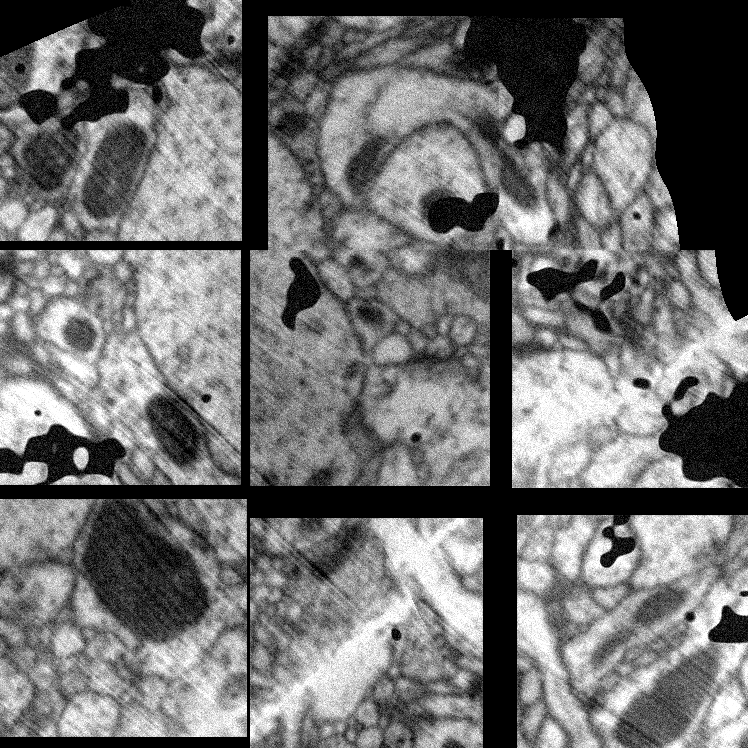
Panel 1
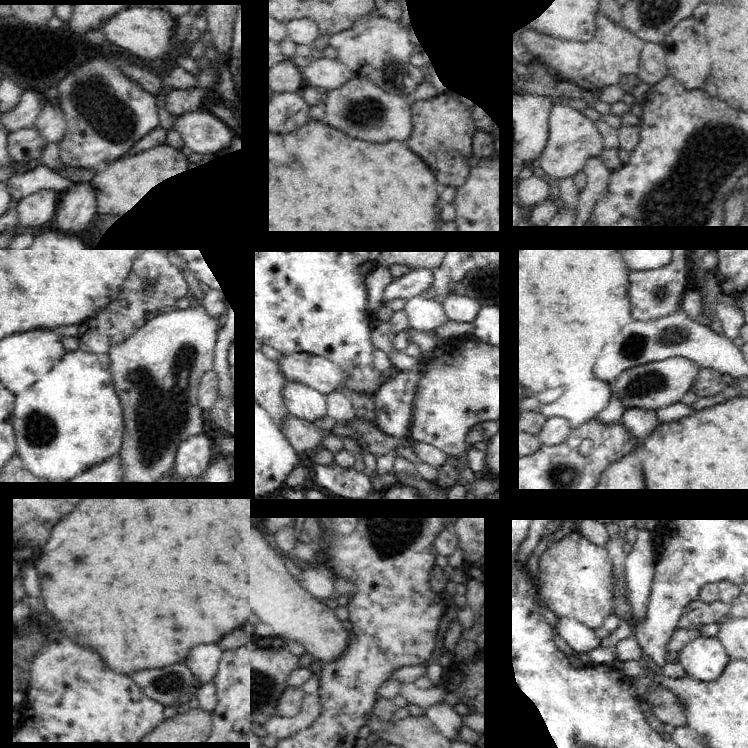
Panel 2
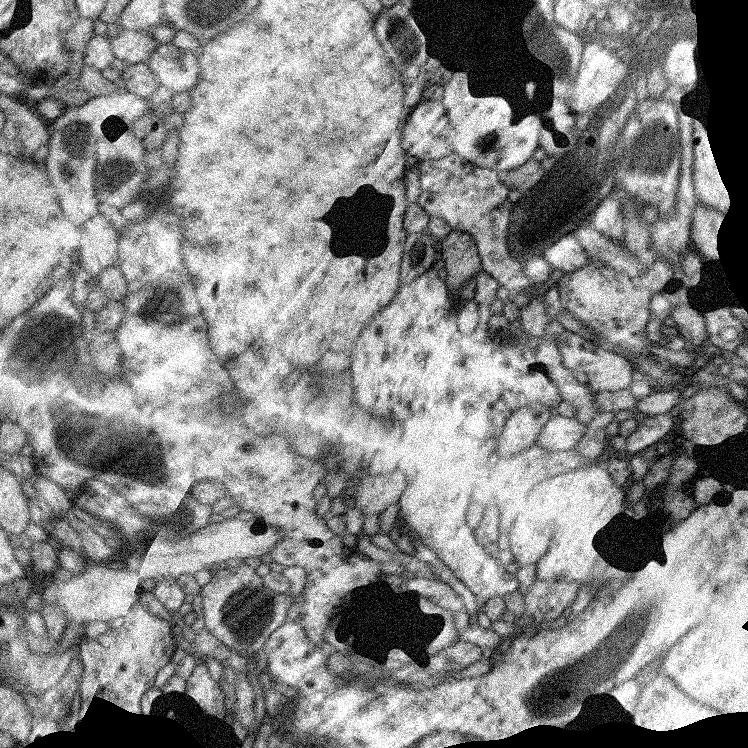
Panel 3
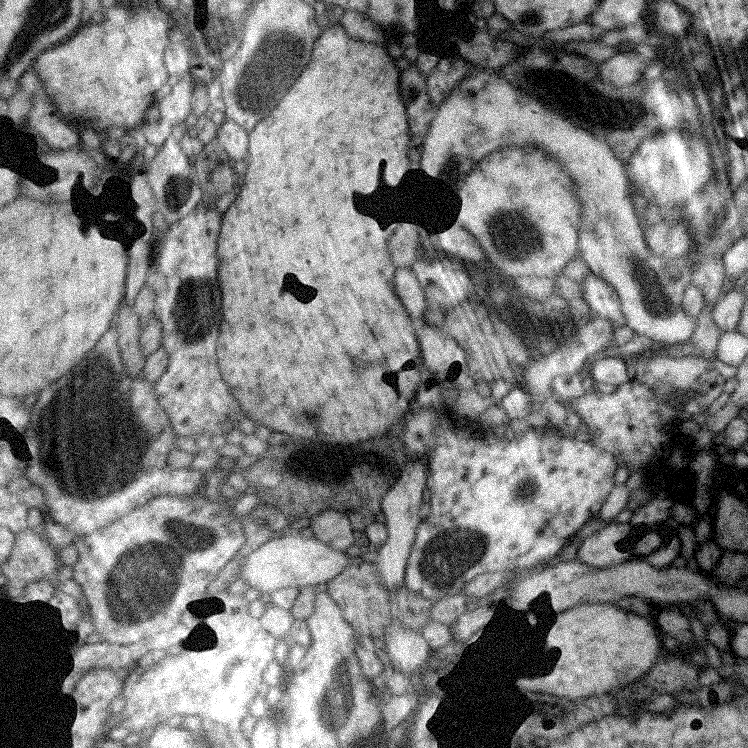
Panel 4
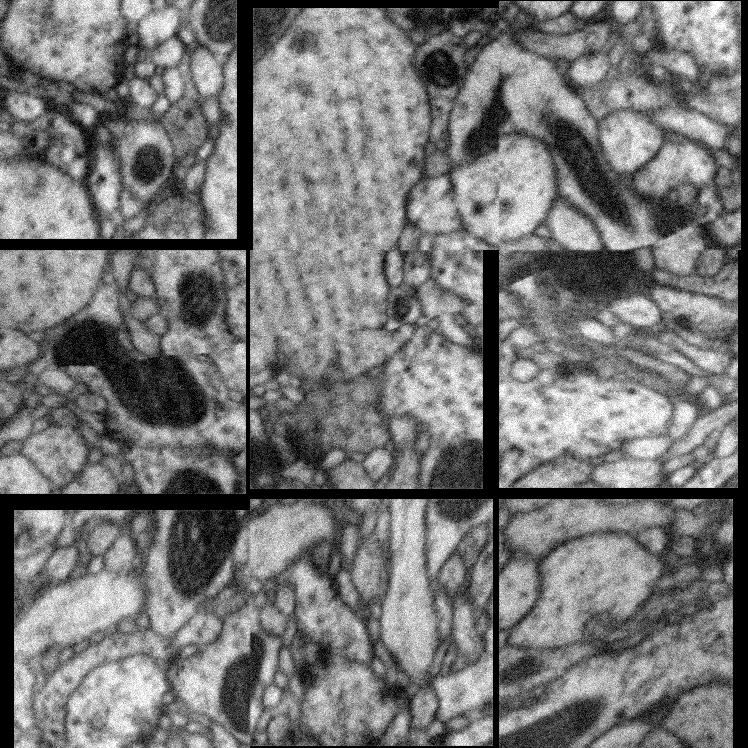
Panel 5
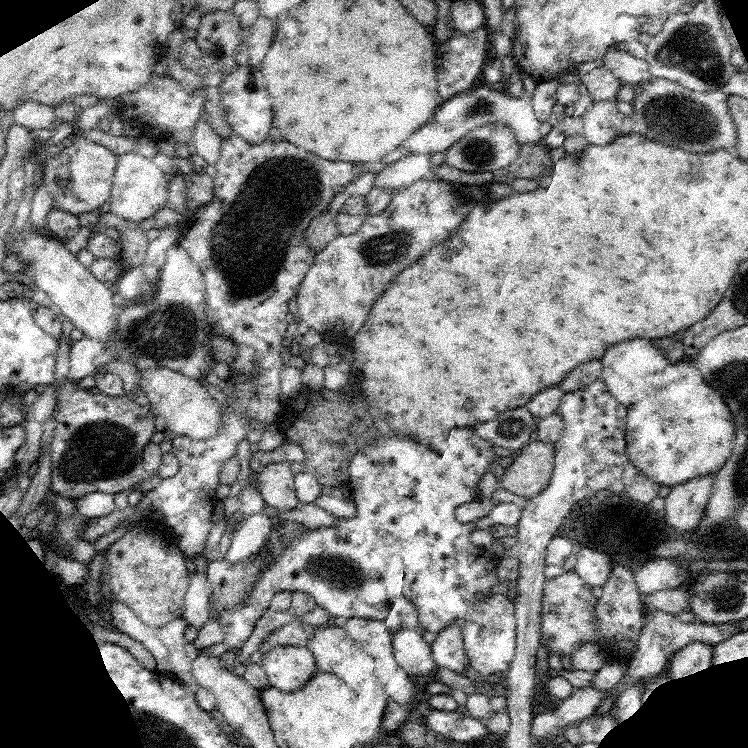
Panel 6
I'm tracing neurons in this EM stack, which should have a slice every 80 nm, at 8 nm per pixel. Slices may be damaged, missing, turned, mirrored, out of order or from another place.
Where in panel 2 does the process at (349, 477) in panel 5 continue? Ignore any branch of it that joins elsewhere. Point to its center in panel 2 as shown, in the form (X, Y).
(419, 738)

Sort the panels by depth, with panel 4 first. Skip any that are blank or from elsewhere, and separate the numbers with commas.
4, 1, 5, 6, 3, 2

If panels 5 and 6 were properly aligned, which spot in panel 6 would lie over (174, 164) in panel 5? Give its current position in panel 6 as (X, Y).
(504, 169)

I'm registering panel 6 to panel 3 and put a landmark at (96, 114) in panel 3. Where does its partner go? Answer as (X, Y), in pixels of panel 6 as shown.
(511, 117)

